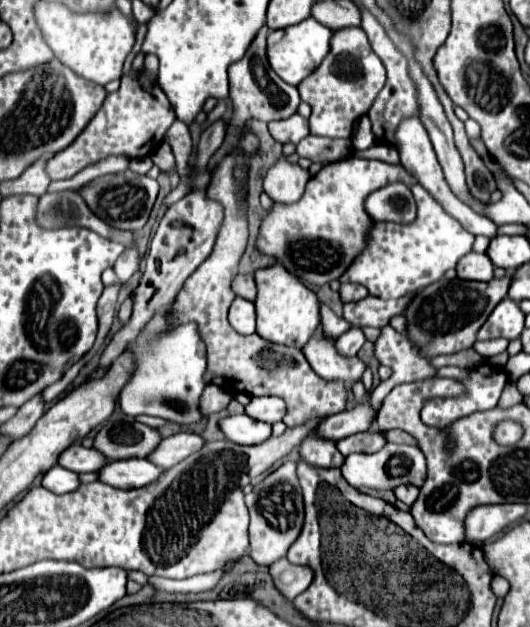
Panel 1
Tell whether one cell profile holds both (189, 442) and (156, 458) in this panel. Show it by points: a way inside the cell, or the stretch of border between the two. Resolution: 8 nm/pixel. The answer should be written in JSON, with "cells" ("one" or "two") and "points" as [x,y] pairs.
{"cells":"one","points":[[171,446]]}

